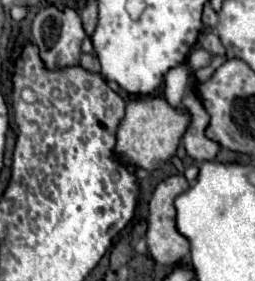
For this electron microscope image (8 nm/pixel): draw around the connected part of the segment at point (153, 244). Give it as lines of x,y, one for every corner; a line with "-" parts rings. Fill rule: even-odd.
171,175
161,181
149,201
149,229
147,245
151,257
161,265
175,265
189,253
187,237
179,235
175,227
173,199
187,191
189,183
183,175

